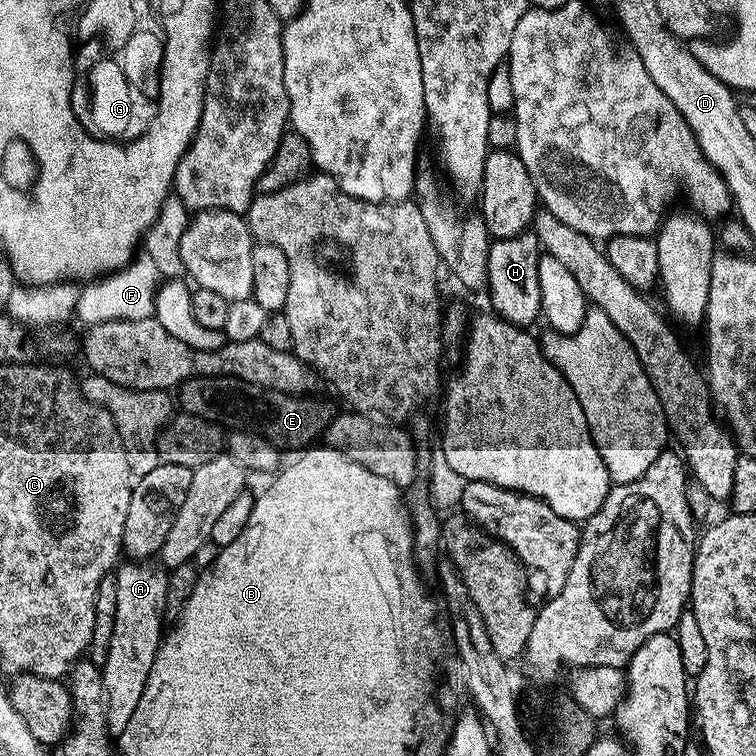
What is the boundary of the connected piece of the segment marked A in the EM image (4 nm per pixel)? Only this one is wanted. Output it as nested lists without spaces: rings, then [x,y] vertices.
[[[127,561],[117,569],[117,610],[109,640],[107,658],[102,663],[103,686],[108,691],[107,725],[114,738],[120,737],[138,708],[154,658],[164,637],[164,612],[168,603],[169,573],[155,561]]]

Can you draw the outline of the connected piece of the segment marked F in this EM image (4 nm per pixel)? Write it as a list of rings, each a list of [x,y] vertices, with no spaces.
[[[147,254],[137,255],[128,263],[127,268],[119,268],[116,272],[109,272],[108,275],[88,283],[81,287],[76,307],[76,316],[84,326],[111,320],[150,320],[156,315],[155,298],[162,277],[154,258],[150,258]]]

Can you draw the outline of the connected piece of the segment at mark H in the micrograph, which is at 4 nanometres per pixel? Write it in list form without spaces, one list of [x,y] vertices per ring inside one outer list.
[[[535,231],[520,232],[517,236],[493,240],[488,255],[488,286],[486,295],[492,299],[491,311],[501,320],[517,326],[532,326],[540,316],[538,262],[542,255],[540,237]]]

